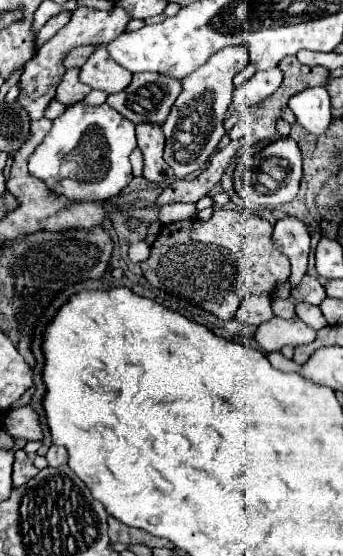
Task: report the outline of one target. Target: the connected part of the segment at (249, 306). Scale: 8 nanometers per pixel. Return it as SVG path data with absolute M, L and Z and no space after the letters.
M252 295L248 299L244 299L238 307L238 313L236 313L236 319L244 325L244 327L250 327L250 325L260 325L260 323L266 323L268 319L274 317L272 313L272 307L270 307L270 299L264 297L264 295Z

